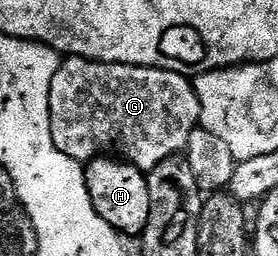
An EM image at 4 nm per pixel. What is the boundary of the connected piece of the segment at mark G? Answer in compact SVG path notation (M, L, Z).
M70 56L62 59L61 69L55 74L55 82L51 82L51 138L55 138L55 146L67 154L67 158L78 162L88 162L106 154L116 154L127 164L133 164L140 172L148 173L159 162L180 157L189 145L191 134L201 122L201 103L197 97L194 81L178 72L168 72L166 68L148 68L134 64L104 64L98 60L85 60L82 56Z

